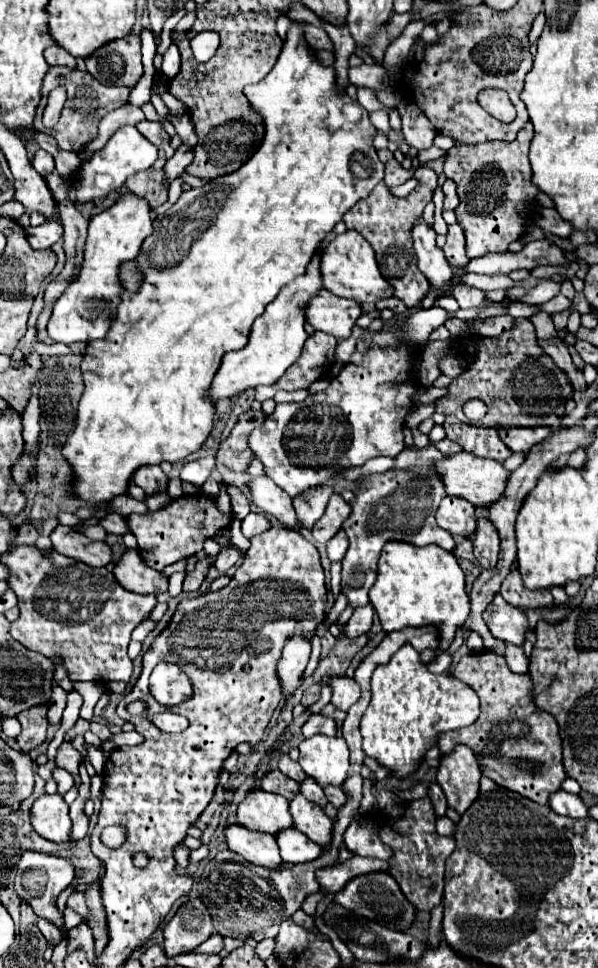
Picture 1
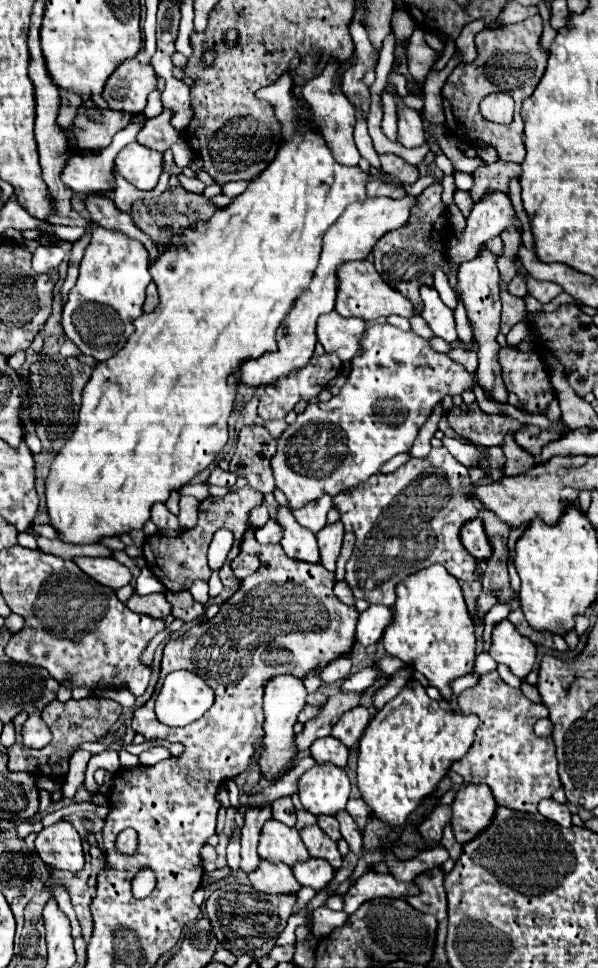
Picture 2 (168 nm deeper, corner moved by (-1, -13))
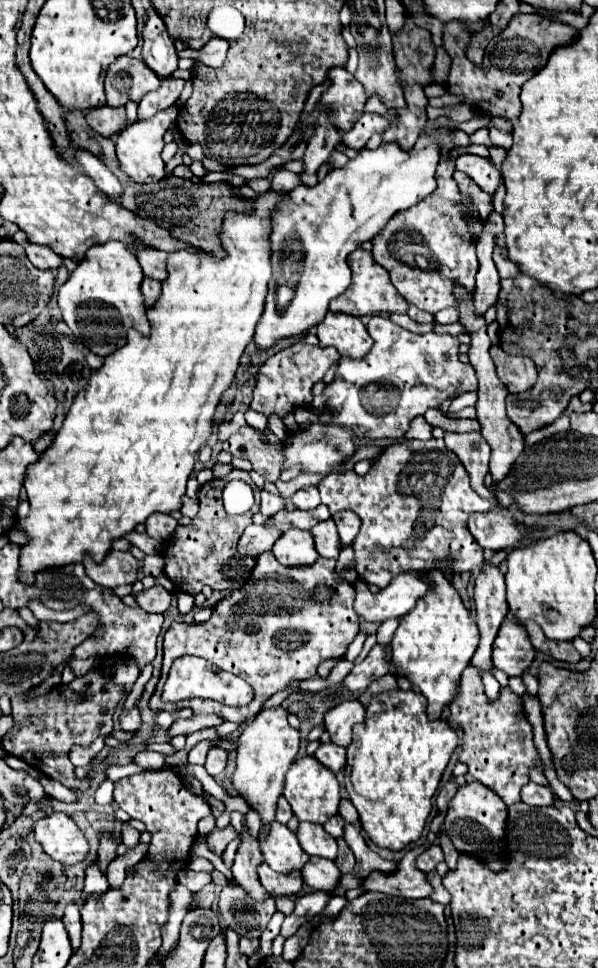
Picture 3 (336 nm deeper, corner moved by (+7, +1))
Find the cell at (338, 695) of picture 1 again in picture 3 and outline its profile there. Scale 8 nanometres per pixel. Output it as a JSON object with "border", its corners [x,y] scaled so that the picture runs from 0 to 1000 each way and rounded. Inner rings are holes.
{"border":[[[597,723],[567,725],[557,733],[543,738],[543,750],[557,769],[580,773],[590,764],[590,750],[607,748],[610,731]]]}

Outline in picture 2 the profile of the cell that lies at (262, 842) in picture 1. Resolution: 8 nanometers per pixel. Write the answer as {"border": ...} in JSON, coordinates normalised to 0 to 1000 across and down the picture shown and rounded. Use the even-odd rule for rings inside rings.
{"border":[[[440,886],[433,890],[433,897],[426,901],[416,901],[413,907],[426,919],[446,924],[500,921],[503,917],[480,893],[453,893],[450,888]]]}

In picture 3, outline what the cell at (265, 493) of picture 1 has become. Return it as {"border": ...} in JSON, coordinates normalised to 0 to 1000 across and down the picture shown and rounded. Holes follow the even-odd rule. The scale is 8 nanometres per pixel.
{"border":[[[480,548],[457,564],[457,572],[473,585],[520,585],[533,576],[520,550]]]}

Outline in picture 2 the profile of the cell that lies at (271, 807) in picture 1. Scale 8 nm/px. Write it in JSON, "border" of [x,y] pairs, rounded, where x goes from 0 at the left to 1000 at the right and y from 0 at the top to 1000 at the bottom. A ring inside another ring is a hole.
{"border":[[[450,845],[446,851],[440,851],[440,860],[433,864],[433,884],[446,886],[453,890],[477,890],[493,893],[517,886],[517,880],[500,866],[497,855],[483,855],[477,851],[467,851],[467,847]]]}

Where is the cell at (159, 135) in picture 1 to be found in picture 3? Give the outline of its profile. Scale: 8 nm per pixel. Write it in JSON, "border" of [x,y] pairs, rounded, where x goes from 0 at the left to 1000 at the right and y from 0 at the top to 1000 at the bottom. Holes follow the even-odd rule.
{"border":[[[279,81],[269,85],[269,91],[253,95],[253,97],[242,97],[239,103],[232,105],[232,122],[242,124],[242,122],[253,122],[259,120],[263,116],[289,110],[303,97],[309,89],[309,83],[296,83],[296,81]]]}

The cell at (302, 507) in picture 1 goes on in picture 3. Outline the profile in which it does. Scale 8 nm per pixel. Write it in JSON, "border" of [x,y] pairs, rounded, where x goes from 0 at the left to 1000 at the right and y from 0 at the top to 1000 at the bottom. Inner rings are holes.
{"border":[[[520,502],[520,504],[507,504],[507,506],[500,506],[500,508],[490,510],[487,519],[490,519],[500,527],[523,527],[523,525],[530,525],[530,523],[537,521],[537,517],[533,517],[533,506],[523,504],[523,502]]]}

